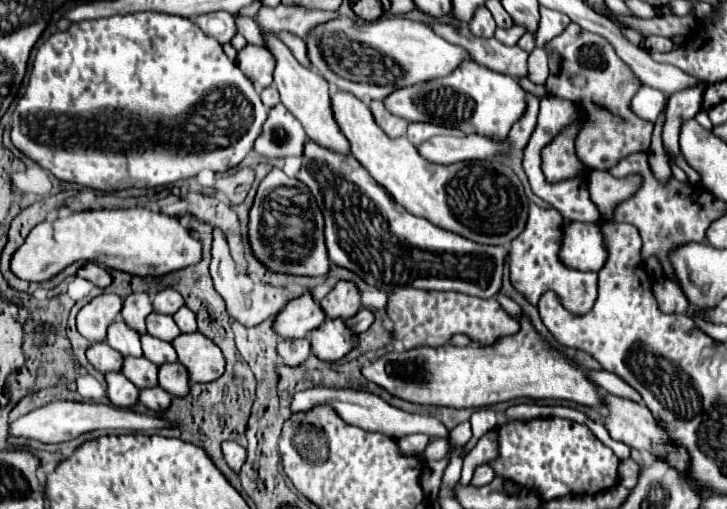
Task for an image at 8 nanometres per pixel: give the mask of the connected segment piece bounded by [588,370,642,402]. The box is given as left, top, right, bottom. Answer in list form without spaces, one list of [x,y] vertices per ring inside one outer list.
[[[588,370],[588,378],[598,388],[602,388],[604,392],[610,392],[614,396],[626,396],[626,398],[630,398],[634,402],[642,400],[640,394],[630,384],[626,384],[620,376],[612,374],[612,372],[606,372],[606,370]]]

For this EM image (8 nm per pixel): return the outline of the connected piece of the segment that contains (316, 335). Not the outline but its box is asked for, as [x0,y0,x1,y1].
[310,318,358,362]

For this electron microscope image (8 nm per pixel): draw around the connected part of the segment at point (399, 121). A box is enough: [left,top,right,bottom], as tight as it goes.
[370,102,408,138]

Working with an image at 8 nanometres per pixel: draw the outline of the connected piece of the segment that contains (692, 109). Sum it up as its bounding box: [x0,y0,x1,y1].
[662,86,704,185]

